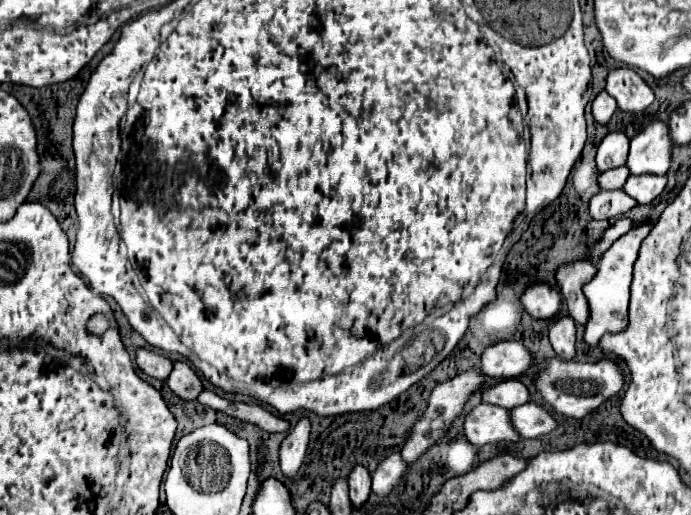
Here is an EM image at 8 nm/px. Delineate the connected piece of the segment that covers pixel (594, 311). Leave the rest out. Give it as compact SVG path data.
M642 222L634 226L630 232L620 236L608 252L602 254L602 258L596 264L596 276L584 284L584 296L590 306L590 318L588 324L584 326L584 342L588 346L596 346L598 340L606 332L620 332L628 324L628 298L630 298L630 282L632 282L632 266L638 256L638 248L642 240L650 234L652 222Z

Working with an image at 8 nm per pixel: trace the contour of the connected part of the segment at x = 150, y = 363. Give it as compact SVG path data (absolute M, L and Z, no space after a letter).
M136 348L136 364L144 374L158 380L166 380L172 370L172 360L168 360L166 356L158 356L148 348Z

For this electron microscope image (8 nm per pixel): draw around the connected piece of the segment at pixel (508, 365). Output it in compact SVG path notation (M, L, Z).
M502 340L484 348L480 362L482 372L490 378L518 378L530 366L530 352L516 340Z

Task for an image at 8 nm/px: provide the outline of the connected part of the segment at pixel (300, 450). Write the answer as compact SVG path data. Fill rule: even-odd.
M302 416L296 426L288 432L288 436L280 444L280 468L286 476L294 476L306 456L308 448L308 434L310 434L310 420Z

